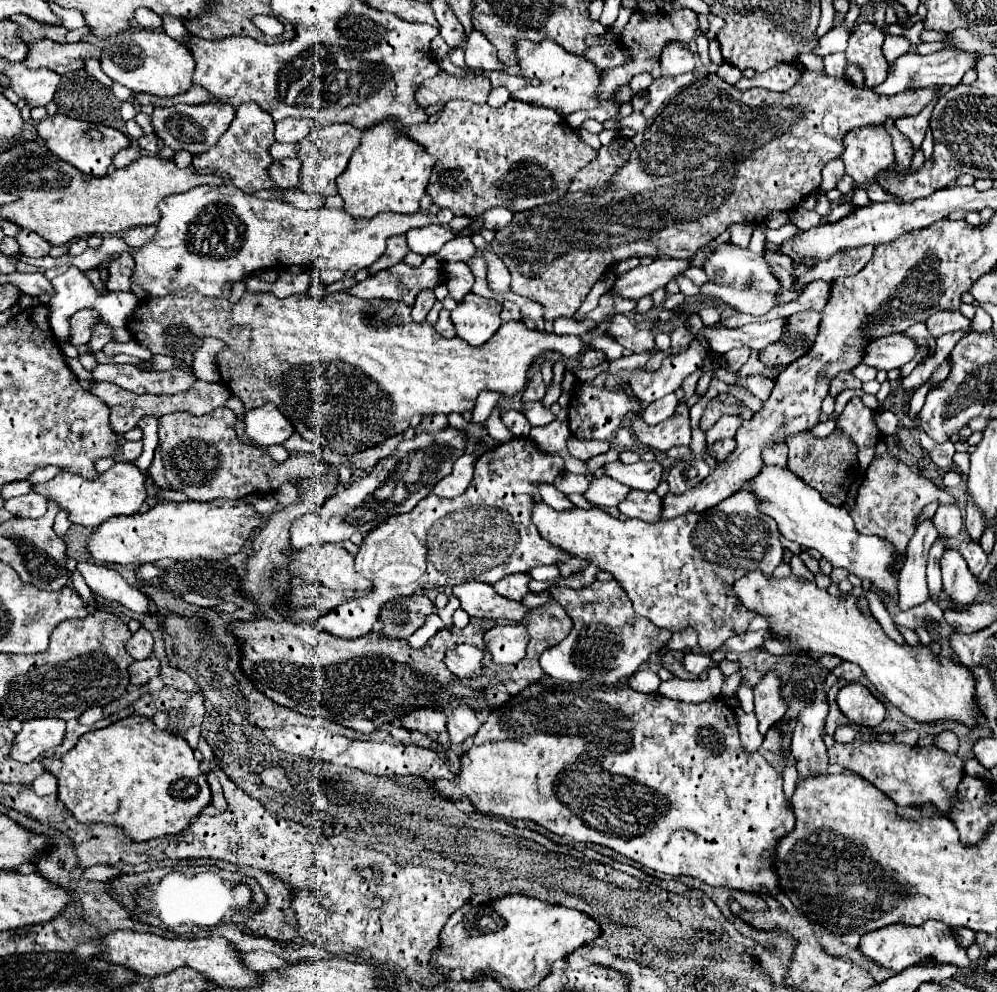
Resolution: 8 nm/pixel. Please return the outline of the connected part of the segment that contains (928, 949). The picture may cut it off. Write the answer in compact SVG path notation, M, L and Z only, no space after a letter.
M926 921L924 925L912 927L904 923L894 923L888 925L880 931L872 931L868 935L862 935L858 949L878 965L892 969L892 971L902 971L906 967L912 967L916 963L930 963L932 959L936 963L952 963L956 967L968 967L970 959L966 955L966 949L956 943L952 929L946 925L940 925L938 921Z

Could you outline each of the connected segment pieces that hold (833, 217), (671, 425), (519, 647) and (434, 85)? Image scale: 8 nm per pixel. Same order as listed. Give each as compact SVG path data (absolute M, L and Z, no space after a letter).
M844 201L844 203L838 203L838 205L836 205L836 207L834 207L830 214L827 216L828 222L834 223L840 221L844 215L850 215L854 207L856 207L856 205L854 205L852 201Z
M678 403L676 413L670 419L658 425L652 425L652 427L646 425L642 417L634 417L632 431L640 443L648 445L650 449L658 449L658 451L668 451L670 447L676 447L676 445L688 445L692 437L688 405Z
M494 625L486 631L486 649L492 653L496 663L518 663L528 645L528 633L522 625Z
M440 71L436 77L426 79L418 85L416 101L422 107L430 107L438 101L446 103L450 99L468 99L474 103L486 103L488 93L490 93L490 81L480 73L454 77L450 73Z

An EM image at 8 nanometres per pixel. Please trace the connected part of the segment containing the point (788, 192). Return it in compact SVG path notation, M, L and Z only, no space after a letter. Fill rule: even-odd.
M806 69L800 75L800 79L796 81L796 85L790 91L784 91L784 93L774 93L774 91L760 89L760 87L738 91L736 87L732 87L724 79L720 79L716 73L712 73L712 75L704 77L704 79L694 81L692 85L688 85L684 91L680 91L676 97L670 99L670 103L654 119L654 123L648 127L648 131L644 131L644 143L630 153L628 163L624 167L620 167L612 175L610 185L606 189L602 189L602 191L598 191L598 193L594 193L590 197L584 197L584 199L576 199L576 201L562 199L556 205L554 203L546 203L546 205L540 205L540 207L534 207L534 209L528 209L528 211L514 213L512 221L496 231L494 241L490 243L490 247L504 261L504 265L508 267L508 271L512 275L510 291L540 303L544 307L544 321L554 321L558 317L572 317L574 311L582 305L582 301L590 293L592 285L604 275L604 271L612 263L624 261L624 259L630 259L630 257L638 257L638 259L640 257L652 257L652 259L656 259L658 255L668 255L672 259L690 259L698 251L700 245L706 245L712 239L716 239L732 223L740 223L740 221L762 223L772 211L790 211L790 209L798 207L798 203L806 195L810 195L810 191L820 187L820 171L822 171L822 167L828 161L840 157L840 153L844 151L842 139L844 139L844 133L848 133L848 129L856 129L856 127L864 127L864 125L882 125L882 121L886 121L888 117L898 119L898 117L904 117L904 115L916 115L916 113L920 113L924 109L926 103L932 101L932 97L936 93L938 93L938 89L910 89L910 91L898 93L896 97L884 97L884 95L872 93L866 87L862 87L862 89L854 87L846 79L828 77L828 75L820 73L820 71L810 71L810 69Z

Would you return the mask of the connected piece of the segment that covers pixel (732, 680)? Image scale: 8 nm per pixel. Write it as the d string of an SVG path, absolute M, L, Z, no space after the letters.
M740 671L727 677L721 689L722 695L727 697L735 697L741 681L742 674Z

